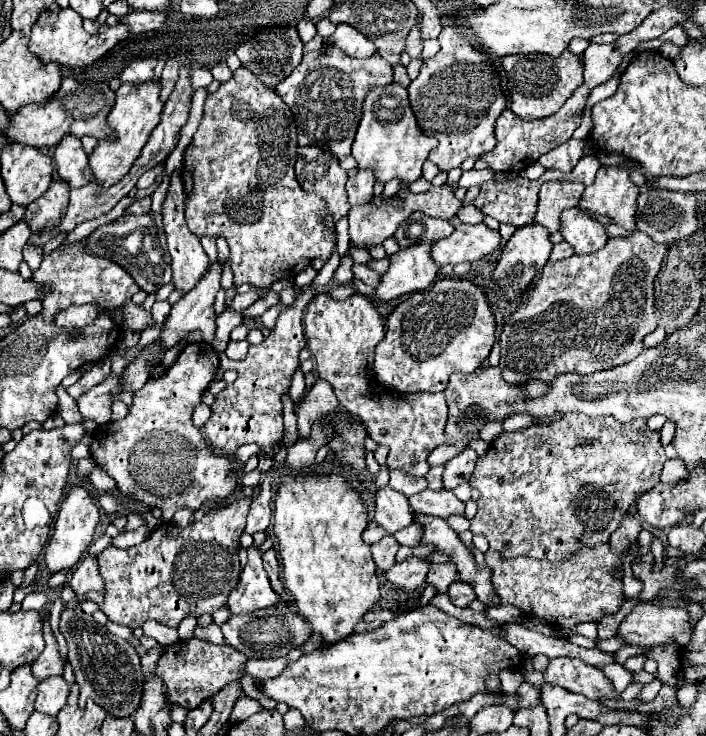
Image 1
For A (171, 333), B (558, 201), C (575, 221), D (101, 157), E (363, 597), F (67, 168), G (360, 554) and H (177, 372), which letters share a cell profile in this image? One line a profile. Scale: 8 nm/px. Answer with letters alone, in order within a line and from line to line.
A
B
C
D
E G
F
H

